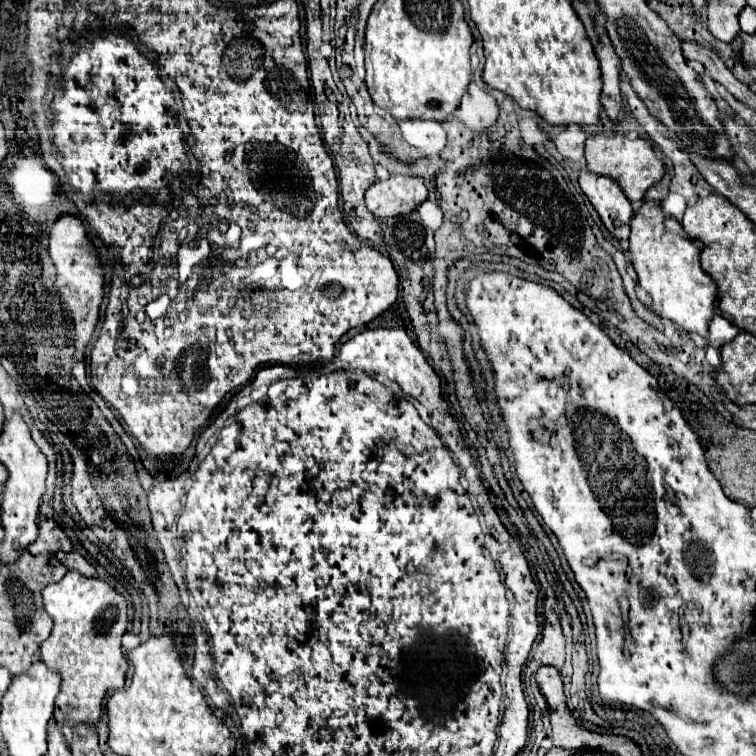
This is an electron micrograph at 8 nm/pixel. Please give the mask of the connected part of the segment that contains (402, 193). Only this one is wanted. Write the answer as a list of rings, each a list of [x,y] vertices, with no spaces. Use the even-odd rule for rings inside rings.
[[[390,175],[386,181],[376,181],[366,191],[366,207],[378,217],[394,217],[400,213],[410,213],[428,195],[424,179],[418,175]]]

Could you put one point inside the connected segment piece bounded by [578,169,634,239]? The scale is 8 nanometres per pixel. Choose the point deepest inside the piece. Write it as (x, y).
(615, 210)

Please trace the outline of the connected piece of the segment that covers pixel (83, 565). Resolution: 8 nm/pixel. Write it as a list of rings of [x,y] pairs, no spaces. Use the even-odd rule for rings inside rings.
[[[74,551],[66,555],[64,565],[66,565],[66,569],[74,569],[74,571],[82,573],[84,577],[94,577],[96,575],[96,569],[80,553],[74,553]]]

